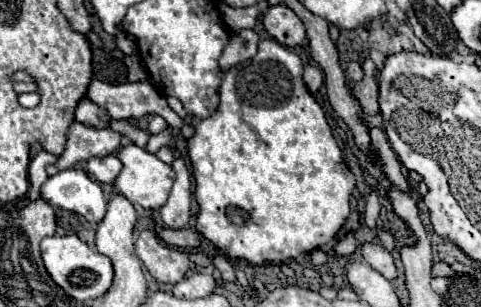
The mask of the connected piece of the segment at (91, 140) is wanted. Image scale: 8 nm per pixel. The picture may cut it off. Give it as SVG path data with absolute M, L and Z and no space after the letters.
M72 123L66 151L58 157L54 165L46 167L46 173L56 175L58 171L72 167L76 161L86 161L90 157L104 157L116 153L118 147L120 147L120 133L112 129L94 131L90 127L82 127L80 123Z

